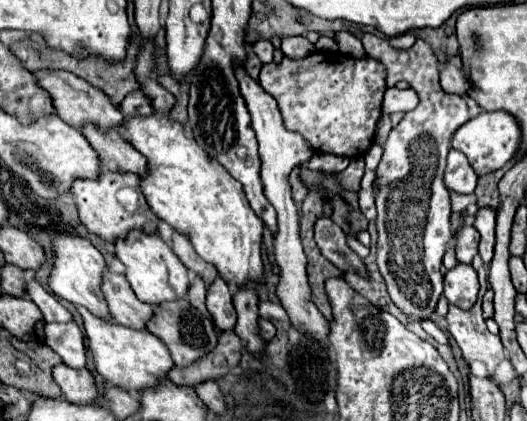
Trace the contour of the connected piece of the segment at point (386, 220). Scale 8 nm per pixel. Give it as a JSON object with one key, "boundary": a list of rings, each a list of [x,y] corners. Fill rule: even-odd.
{"boundary":[[[367,32],[363,36],[363,46],[369,58],[375,58],[381,62],[387,70],[387,86],[395,86],[399,80],[405,80],[419,96],[419,106],[411,112],[407,112],[401,122],[389,132],[389,138],[385,142],[385,152],[377,168],[377,178],[379,178],[379,194],[375,196],[377,202],[377,230],[379,230],[379,242],[377,242],[377,264],[379,270],[387,282],[387,290],[391,300],[409,316],[423,320],[427,318],[435,306],[439,296],[443,294],[443,278],[441,278],[441,260],[445,254],[445,246],[451,240],[451,200],[449,192],[443,182],[445,174],[445,164],[447,164],[447,152],[451,144],[453,132],[469,120],[469,110],[467,102],[463,96],[457,94],[447,94],[439,86],[439,72],[437,72],[437,56],[433,48],[417,38],[415,44],[407,50],[395,50],[385,36],[377,36]],[[389,62],[401,70],[401,72],[389,72]]]}

